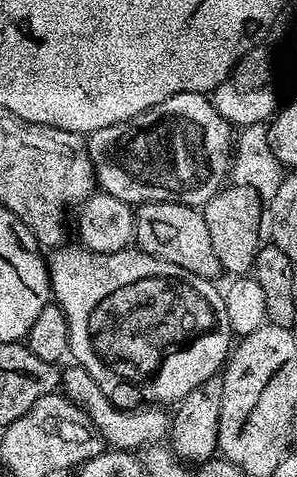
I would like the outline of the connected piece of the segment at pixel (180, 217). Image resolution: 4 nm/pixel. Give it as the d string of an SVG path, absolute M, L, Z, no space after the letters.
M146 202L137 205L135 245L144 253L178 264L194 276L216 280L222 271L214 247L210 245L210 231L206 228L203 213L195 206L183 206L180 202Z

